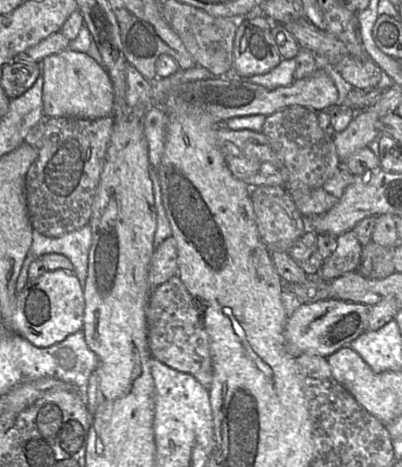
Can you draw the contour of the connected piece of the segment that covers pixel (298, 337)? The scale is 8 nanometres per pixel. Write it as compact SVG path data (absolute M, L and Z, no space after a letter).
M338 299L302 304L288 316L284 336L293 355L312 353L328 357L367 331L370 306Z

